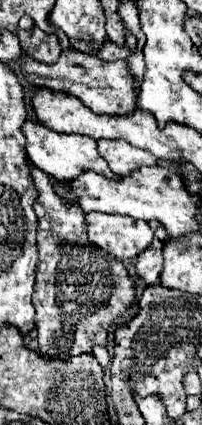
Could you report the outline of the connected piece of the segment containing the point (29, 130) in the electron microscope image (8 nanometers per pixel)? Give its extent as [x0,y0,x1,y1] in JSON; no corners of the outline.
[22,120,122,180]

